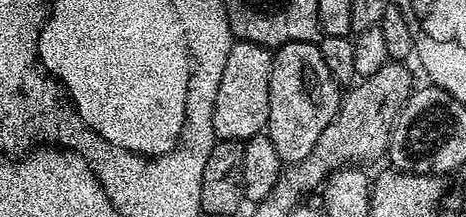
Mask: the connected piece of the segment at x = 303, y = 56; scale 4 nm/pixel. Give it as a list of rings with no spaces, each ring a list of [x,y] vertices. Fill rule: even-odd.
[[[289,42],[277,47],[273,55],[266,130],[276,152],[280,152],[282,163],[289,164],[304,160],[304,156],[316,148],[316,140],[320,140],[324,128],[328,128],[336,116],[343,91],[332,72],[328,72],[328,64],[324,64],[317,44]]]

